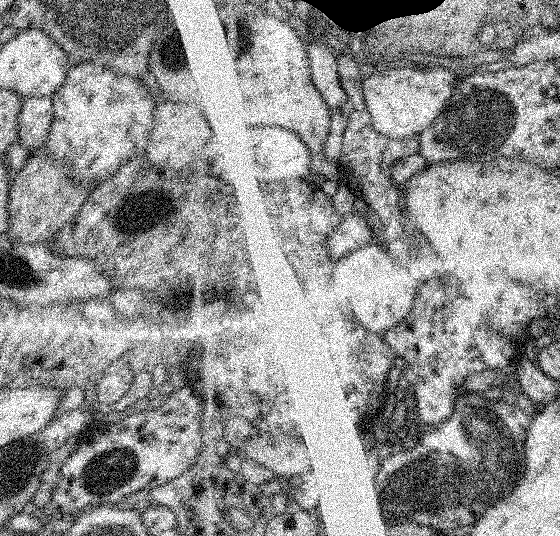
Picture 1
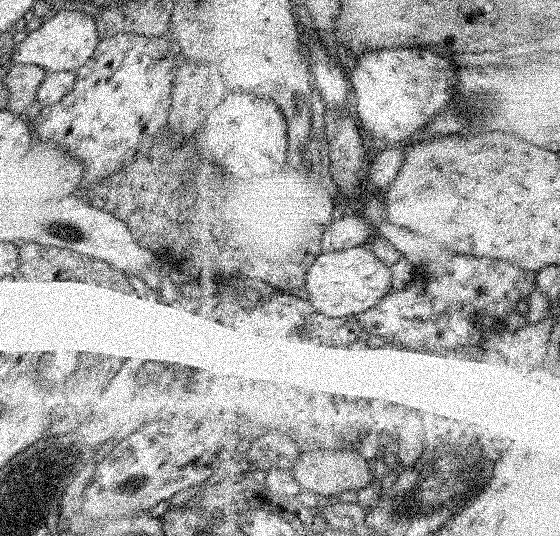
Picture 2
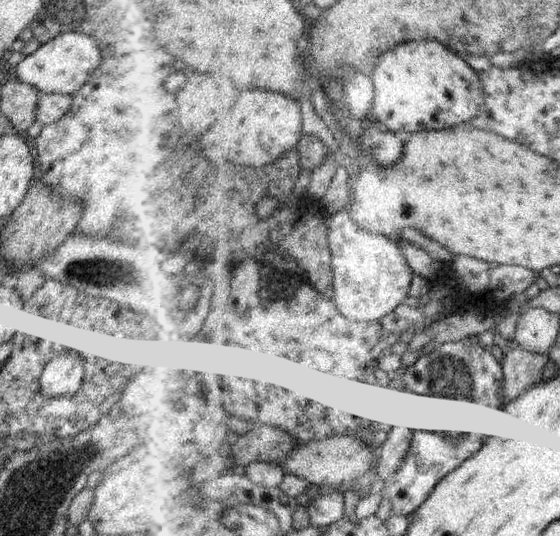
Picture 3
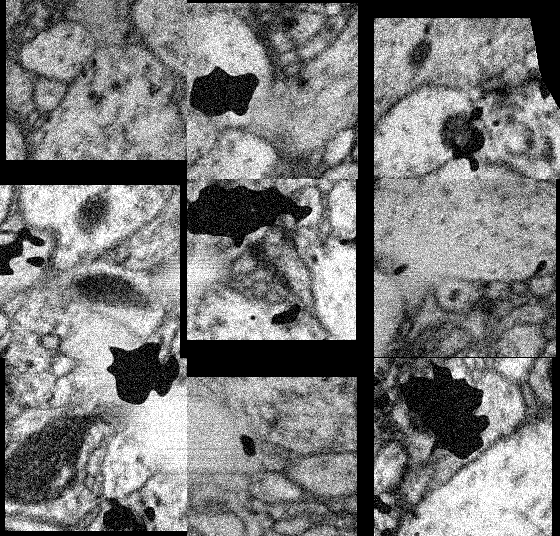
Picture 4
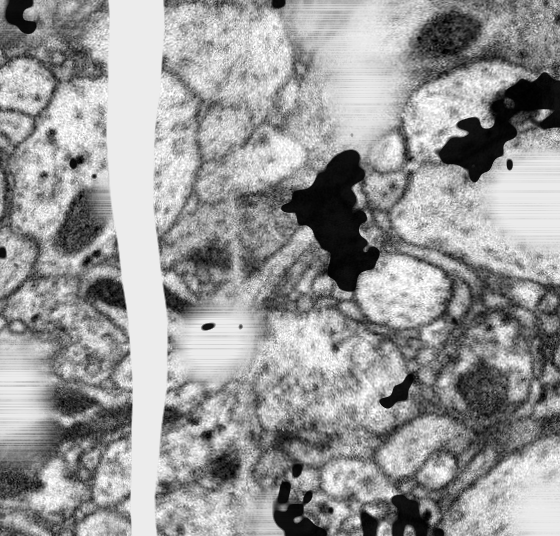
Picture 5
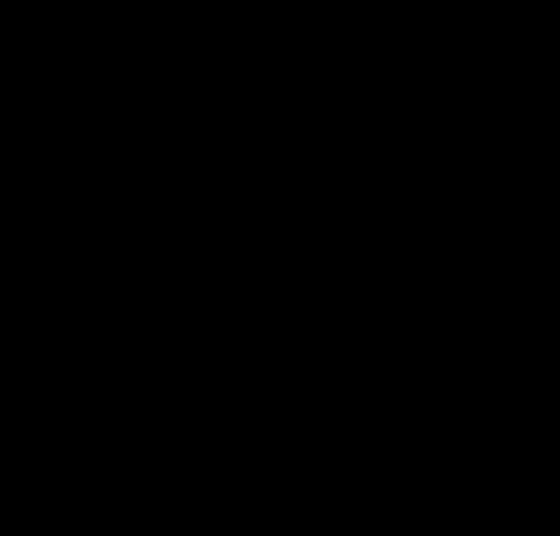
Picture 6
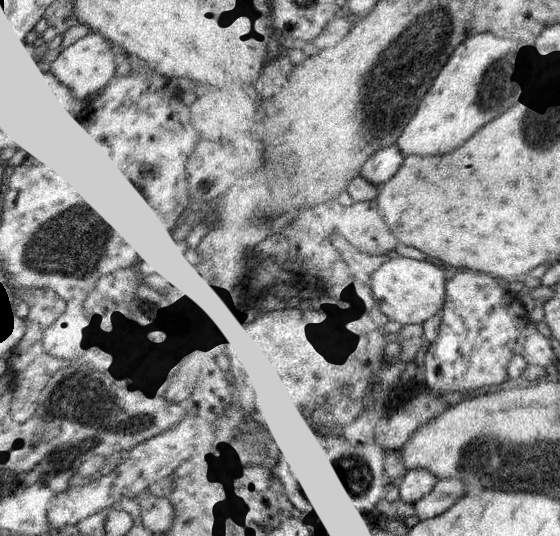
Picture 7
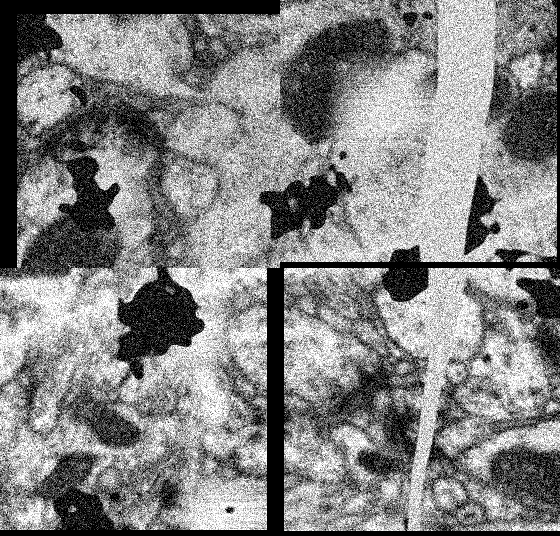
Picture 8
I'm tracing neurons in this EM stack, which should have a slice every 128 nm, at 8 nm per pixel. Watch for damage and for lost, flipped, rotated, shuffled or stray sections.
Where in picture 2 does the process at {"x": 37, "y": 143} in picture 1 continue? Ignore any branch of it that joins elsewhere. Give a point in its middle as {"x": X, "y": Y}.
{"x": 56, "y": 86}

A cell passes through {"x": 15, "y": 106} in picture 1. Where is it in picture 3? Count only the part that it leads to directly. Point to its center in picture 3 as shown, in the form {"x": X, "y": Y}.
{"x": 19, "y": 101}

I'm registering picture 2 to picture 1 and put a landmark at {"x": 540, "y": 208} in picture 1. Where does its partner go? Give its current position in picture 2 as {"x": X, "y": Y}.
{"x": 543, "y": 182}

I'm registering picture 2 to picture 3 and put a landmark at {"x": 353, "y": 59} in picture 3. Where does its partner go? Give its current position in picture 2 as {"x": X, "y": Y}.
{"x": 338, "y": 65}

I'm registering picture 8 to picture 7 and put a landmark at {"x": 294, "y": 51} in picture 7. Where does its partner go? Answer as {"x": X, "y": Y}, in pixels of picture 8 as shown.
{"x": 230, "y": 37}

